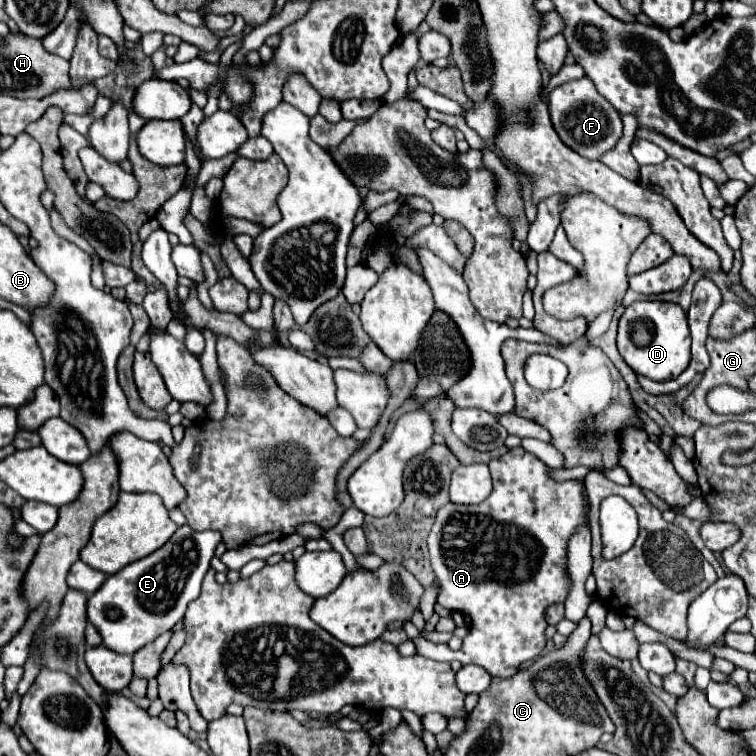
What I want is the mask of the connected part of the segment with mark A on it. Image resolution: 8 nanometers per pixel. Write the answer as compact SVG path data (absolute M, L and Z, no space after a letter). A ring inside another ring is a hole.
M513 447L509 449L505 455L493 459L489 463L489 469L491 469L491 477L493 477L493 493L489 495L489 499L485 499L481 505L455 505L455 503L447 503L445 507L439 509L437 517L435 517L435 525L429 533L431 539L427 539L429 543L429 553L433 553L431 557L431 565L433 565L433 571L441 583L441 593L439 593L439 601L441 601L441 607L445 609L451 609L451 611L459 611L463 615L469 615L469 635L463 639L463 645L459 651L451 651L447 644L435 644L422 637L415 639L415 645L417 645L417 653L423 655L423 657L429 657L429 659L435 659L435 661L459 661L461 665L479 665L483 669L487 669L493 677L511 677L515 675L515 671L519 671L521 663L525 661L531 661L535 659L537 655L541 655L541 651L545 649L545 627L547 627L547 621L545 621L545 609L553 603L563 603L567 593L569 593L569 587L571 587L571 581L565 577L565 567L567 567L567 541L571 537L571 533L577 529L579 521L585 517L583 513L583 489L581 489L581 483L579 481L555 481L549 477L549 467L537 459L535 455L527 453L523 447Z

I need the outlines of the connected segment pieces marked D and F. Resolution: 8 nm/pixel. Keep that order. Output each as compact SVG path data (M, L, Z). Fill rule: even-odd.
M637 301L629 305L619 321L617 347L625 363L637 373L655 381L679 377L691 359L691 335L685 311L667 301Z
M589 77L569 81L553 89L549 93L549 113L561 141L587 159L599 159L621 139L623 123L619 111L615 111L615 107L597 93Z

